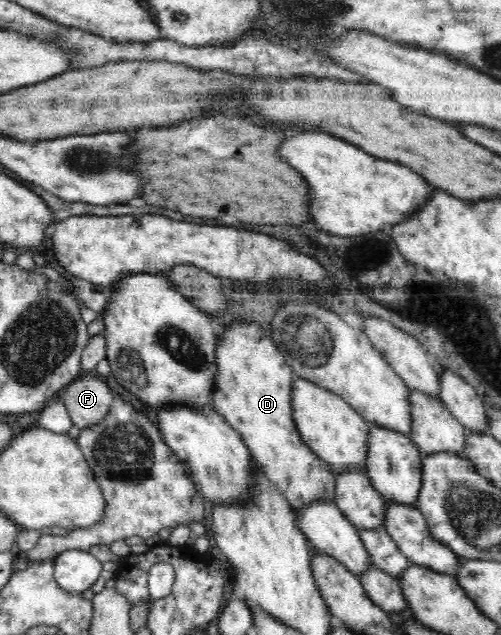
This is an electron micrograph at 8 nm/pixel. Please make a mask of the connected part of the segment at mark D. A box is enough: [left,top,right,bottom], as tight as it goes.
[213,322,336,510]

